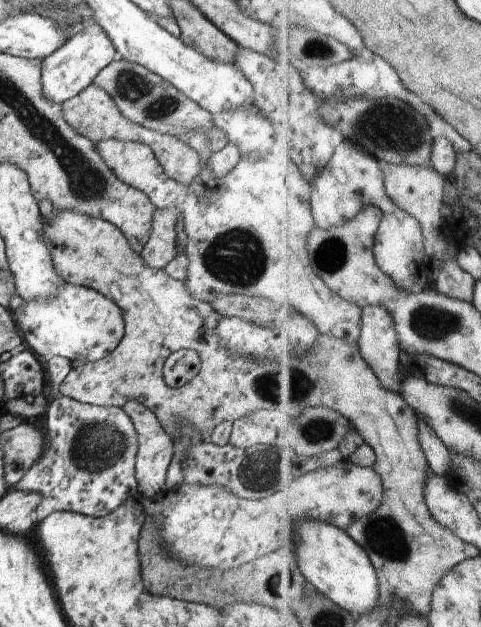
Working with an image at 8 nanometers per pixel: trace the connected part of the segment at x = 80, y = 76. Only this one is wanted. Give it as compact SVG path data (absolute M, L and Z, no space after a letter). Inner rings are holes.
M95 21L80 26L60 49L41 60L44 95L55 102L64 103L92 84L102 69L114 61L114 55L116 55L114 44L103 27Z

